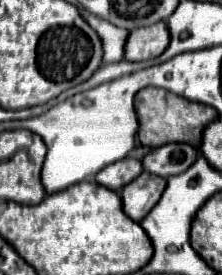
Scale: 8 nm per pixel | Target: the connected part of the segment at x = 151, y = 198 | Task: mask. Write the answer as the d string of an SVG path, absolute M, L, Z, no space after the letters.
M147 171L139 179L135 179L135 183L129 183L127 187L123 187L121 199L123 199L123 211L127 211L127 217L139 223L155 207L165 187L167 187L165 177L159 177Z

